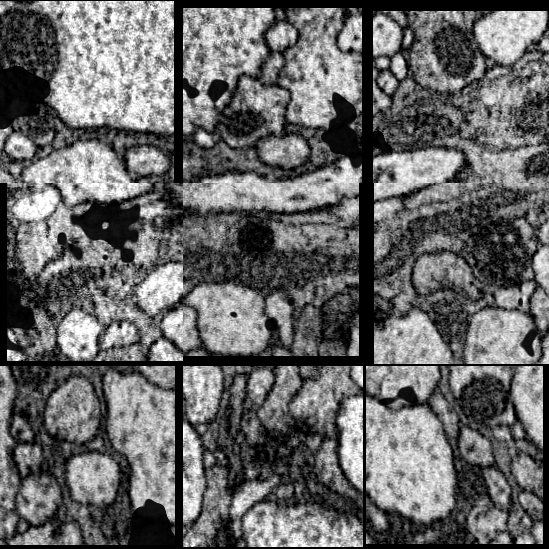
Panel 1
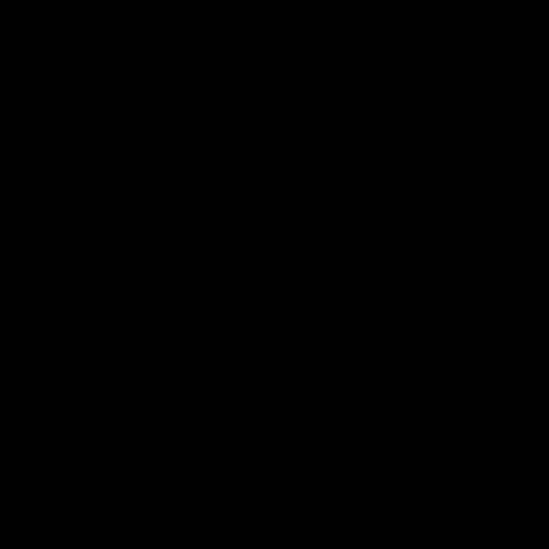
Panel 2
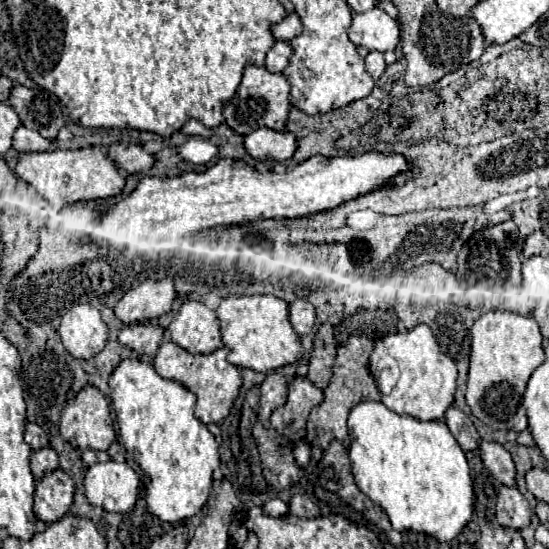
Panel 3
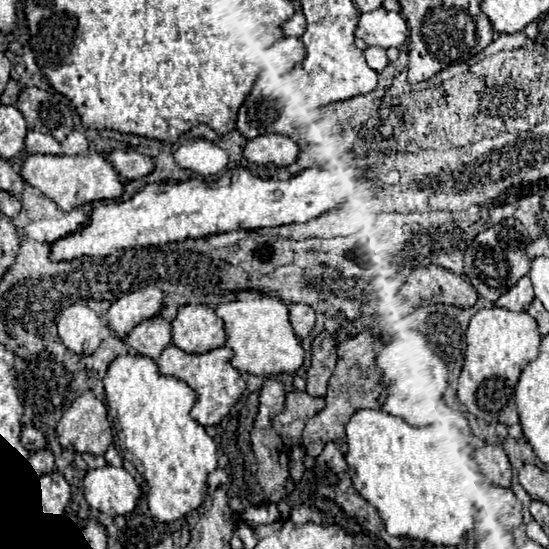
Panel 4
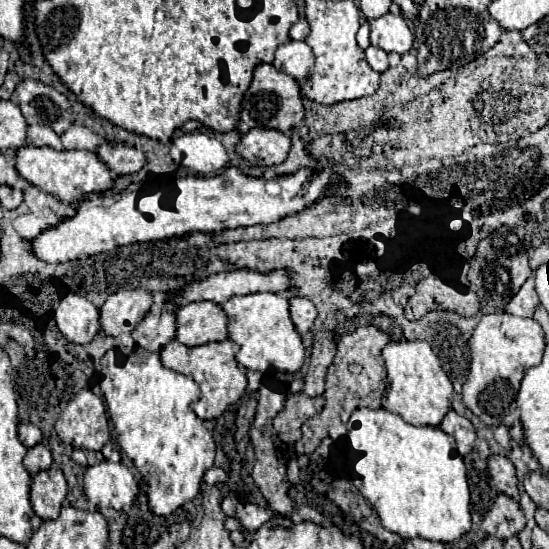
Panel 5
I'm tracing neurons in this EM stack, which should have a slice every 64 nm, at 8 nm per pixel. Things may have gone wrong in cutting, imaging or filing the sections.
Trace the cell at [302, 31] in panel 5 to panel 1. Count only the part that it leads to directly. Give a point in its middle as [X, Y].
[281, 37]

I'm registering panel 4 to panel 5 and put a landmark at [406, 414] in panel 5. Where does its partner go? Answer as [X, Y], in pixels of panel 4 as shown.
[410, 418]

